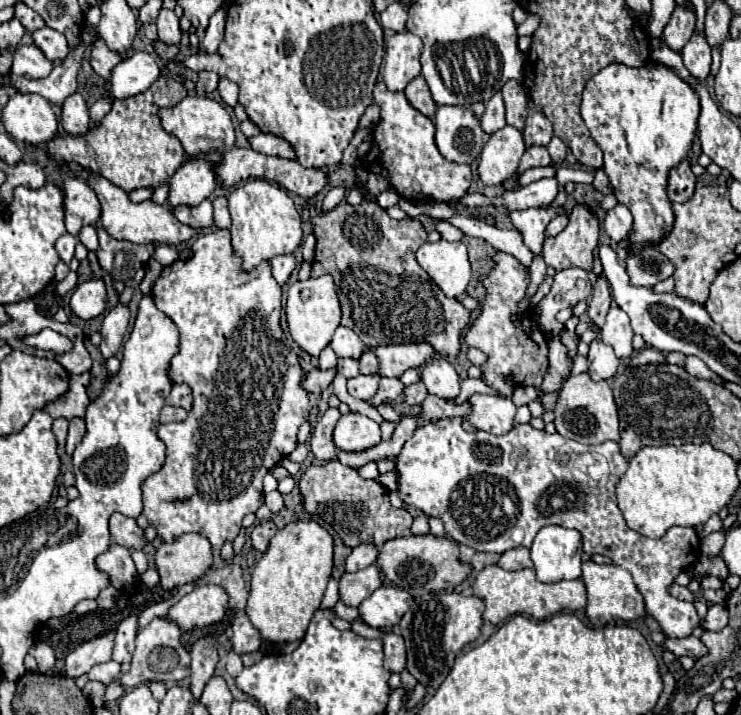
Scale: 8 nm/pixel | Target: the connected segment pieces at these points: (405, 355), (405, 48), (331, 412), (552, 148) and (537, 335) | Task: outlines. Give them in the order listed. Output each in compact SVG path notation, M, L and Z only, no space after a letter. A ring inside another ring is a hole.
M409 343L409 345L383 345L375 349L379 359L381 377L401 377L411 367L421 367L435 349L429 343Z
M409 31L395 33L387 41L383 81L389 91L405 91L405 87L421 73L421 49L421 39Z
M329 407L329 409L321 415L321 419L317 421L317 425L315 425L313 433L311 433L311 439L309 439L311 451L313 451L313 455L315 455L317 459L331 461L331 459L337 457L339 449L335 447L331 433L333 433L333 427L335 427L335 423L339 421L339 417L341 417L339 409L331 409L331 407Z
M553 137L553 139L551 139L551 143L547 145L547 149L549 149L551 159L553 159L553 163L555 163L555 165L561 165L561 163L565 161L568 148L565 143L559 139L559 137Z
M497 251L493 255L495 267L491 273L483 279L483 287L487 291L481 315L477 321L469 327L465 335L465 343L469 347L483 349L487 355L487 363L481 365L481 379L493 387L501 397L513 397L513 391L517 387L541 387L547 371L549 371L549 357L547 357L547 337L541 333L533 307L549 293L553 285L553 277L545 277L535 295L531 295L529 303L531 309L519 311L519 303L527 295L527 287L531 281L529 267L523 267L513 255ZM519 315L519 321L513 321L513 317Z

